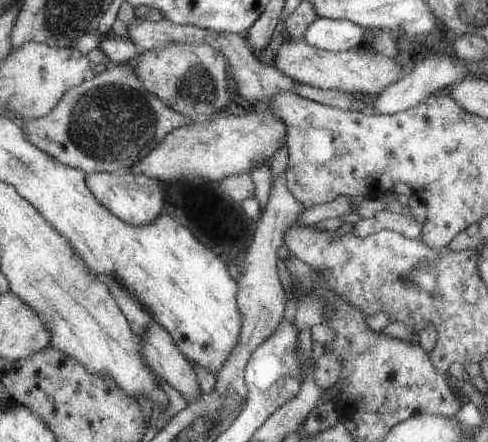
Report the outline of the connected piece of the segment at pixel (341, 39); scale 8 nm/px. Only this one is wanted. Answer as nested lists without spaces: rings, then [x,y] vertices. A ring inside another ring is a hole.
[[[318,18],[311,23],[301,39],[307,45],[335,53],[343,53],[363,44],[363,27],[347,20]]]

